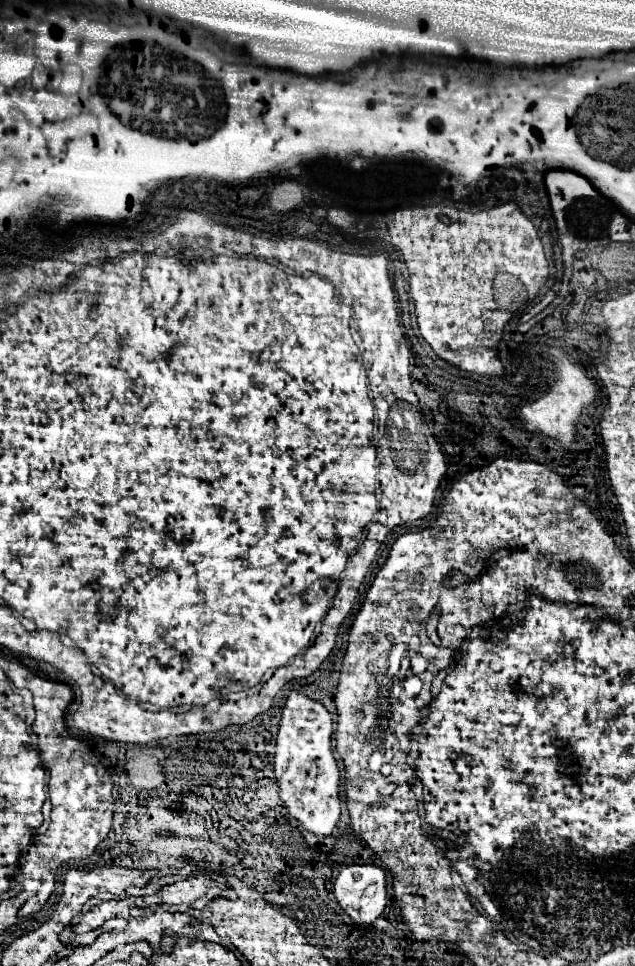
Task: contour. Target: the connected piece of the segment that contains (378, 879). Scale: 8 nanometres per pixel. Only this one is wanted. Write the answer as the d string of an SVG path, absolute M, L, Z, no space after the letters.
M349 865L337 875L333 893L355 925L369 925L381 917L387 905L385 887L383 869L375 865Z

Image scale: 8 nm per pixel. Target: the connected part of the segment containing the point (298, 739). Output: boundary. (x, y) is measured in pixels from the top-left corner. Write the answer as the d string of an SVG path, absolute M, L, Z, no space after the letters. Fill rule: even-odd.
M291 691L283 709L279 733L275 731L275 725L271 723L271 717L259 715L257 727L242 727L240 737L247 740L244 750L247 754L254 753L261 759L268 754L268 762L274 765L277 785L281 783L279 793L283 807L287 813L297 819L307 831L327 837L335 829L339 815L341 815L341 801L339 801L339 765L335 761L333 749L331 749L331 735L333 735L333 719L329 711L319 703L303 693ZM275 753L275 757L273 757ZM297 757L299 757L299 793L295 791L295 773L297 773ZM281 777L281 781L279 781Z

